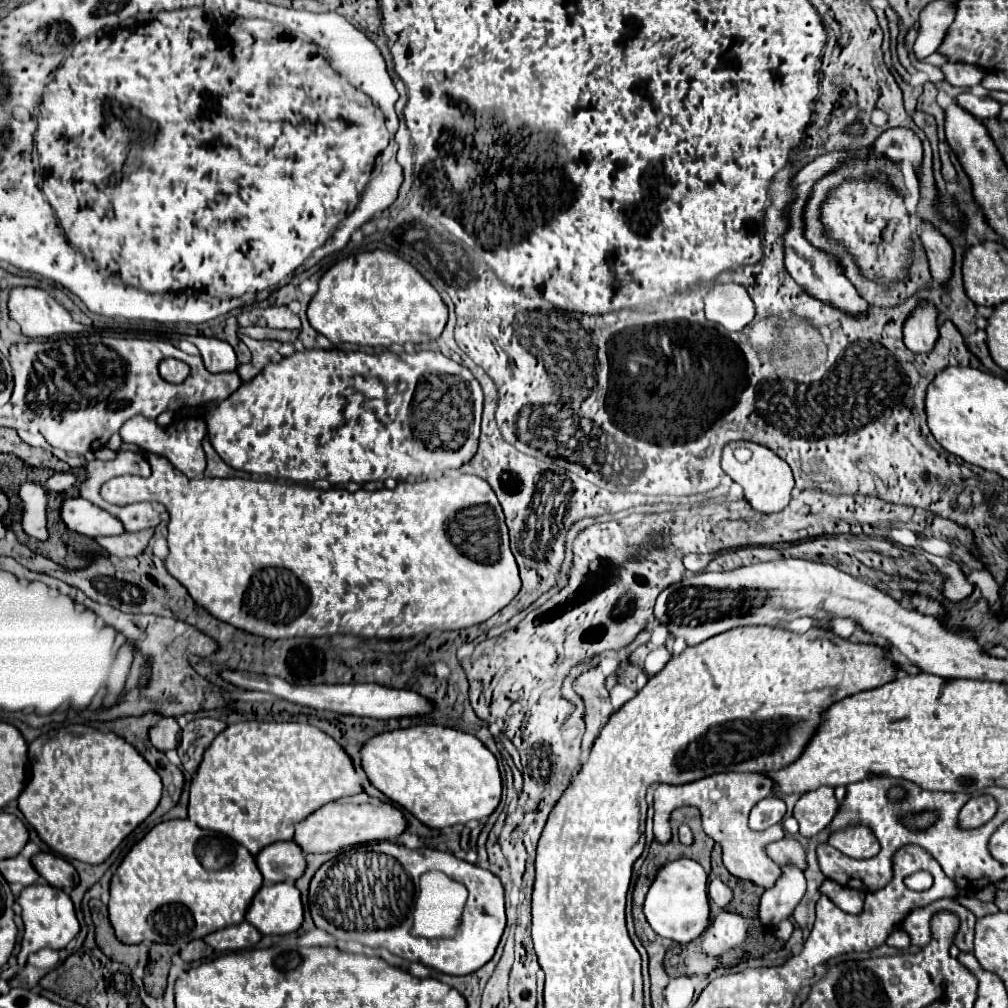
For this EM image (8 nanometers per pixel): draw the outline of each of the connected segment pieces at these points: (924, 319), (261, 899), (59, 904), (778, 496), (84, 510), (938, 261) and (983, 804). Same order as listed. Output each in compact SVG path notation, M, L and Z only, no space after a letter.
M922 301L910 317L904 321L904 343L914 353L926 353L934 347L938 339L938 325L936 325L938 309L930 301Z
M294 883L262 885L246 911L246 921L264 935L292 933L302 925L302 919L300 891Z
M34 883L22 889L18 903L22 907L22 921L24 921L24 937L22 937L22 949L18 955L18 965L22 967L26 957L38 949L50 947L50 949L64 949L80 931L80 923L74 913L74 905L62 889L56 889L48 883Z
M730 441L722 451L722 469L744 489L746 501L760 513L778 513L790 503L794 477L784 459L752 441Z
M70 497L62 501L60 517L68 529L82 533L86 537L100 537L100 535L120 535L124 533L122 523L112 517L108 511L92 505L82 497Z
M928 221L920 223L920 237L922 237L922 245L928 253L928 261L930 261L930 271L932 277L938 283L944 283L950 277L950 267L952 267L952 247L948 243L948 239Z
M990 795L972 797L972 799L960 809L958 825L960 825L962 829L974 829L974 827L984 825L994 813L996 813L996 801L994 801Z

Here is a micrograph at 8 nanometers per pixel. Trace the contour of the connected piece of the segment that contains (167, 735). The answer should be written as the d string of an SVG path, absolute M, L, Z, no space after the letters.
M160 719L154 727L150 727L148 731L150 743L158 749L176 749L180 743L180 725L176 723L176 719Z

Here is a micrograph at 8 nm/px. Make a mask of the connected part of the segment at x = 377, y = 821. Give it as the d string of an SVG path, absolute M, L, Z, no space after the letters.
M358 793L352 797L344 797L340 801L330 801L320 807L320 811L310 813L300 825L296 825L296 843L304 853L338 852L344 849L382 841L396 839L406 829L404 815L390 803L384 803L366 793Z

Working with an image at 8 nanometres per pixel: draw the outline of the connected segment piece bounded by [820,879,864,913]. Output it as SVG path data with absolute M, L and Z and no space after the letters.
M824 879L824 881L822 881L820 893L826 895L828 899L832 899L832 901L834 901L840 909L844 909L844 911L860 913L862 907L864 907L864 893L862 893L862 891L836 885L836 881L832 881L832 879Z

